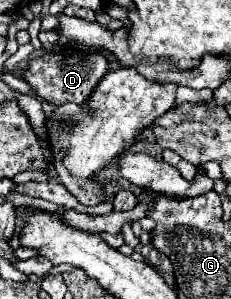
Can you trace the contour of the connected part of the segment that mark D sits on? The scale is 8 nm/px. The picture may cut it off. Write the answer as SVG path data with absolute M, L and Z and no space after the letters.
M60 45L40 57L28 59L22 79L30 85L30 89L34 93L38 93L40 99L44 99L52 105L76 103L76 105L88 107L88 99L92 97L96 83L108 73L108 69L110 69L110 65L102 51L84 51L82 47Z

